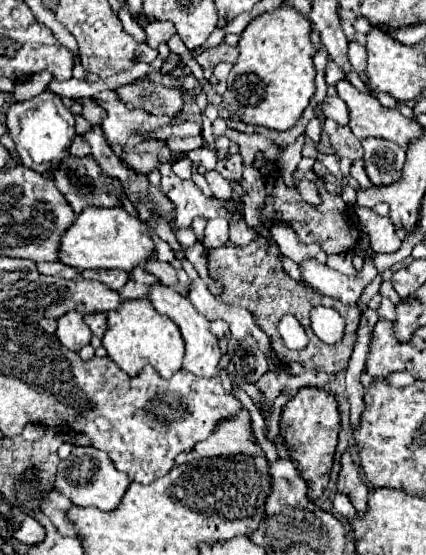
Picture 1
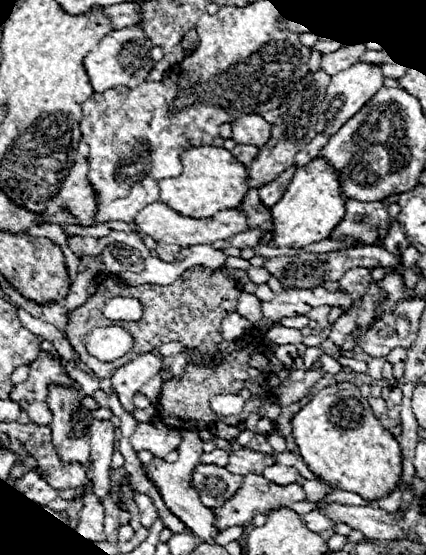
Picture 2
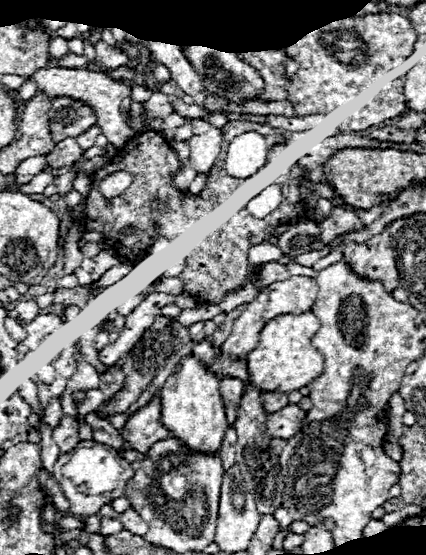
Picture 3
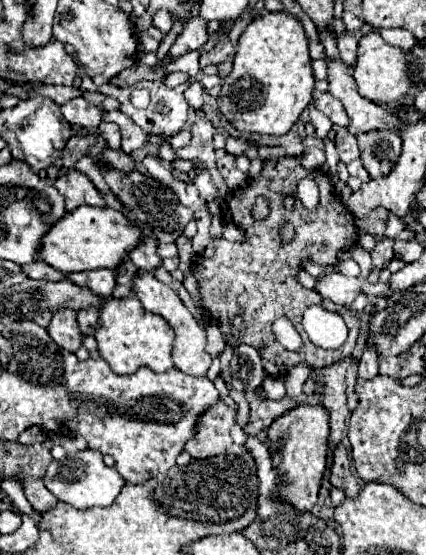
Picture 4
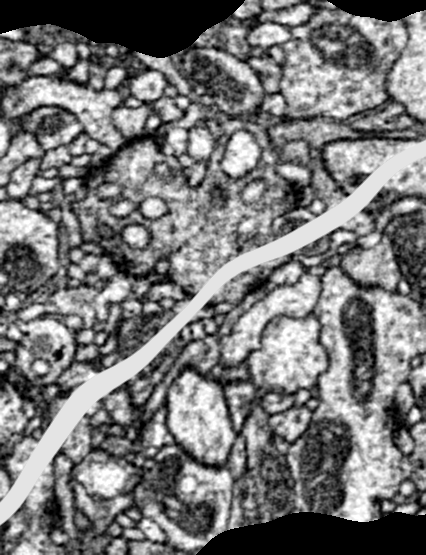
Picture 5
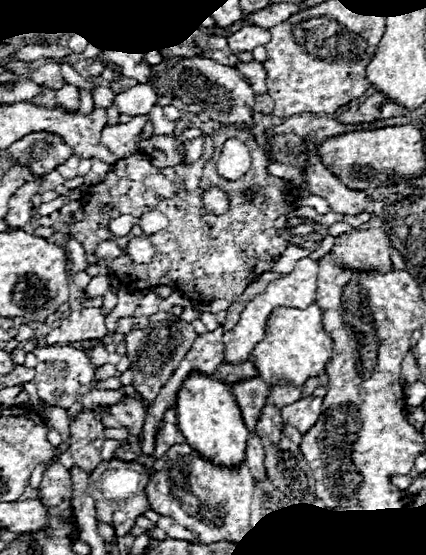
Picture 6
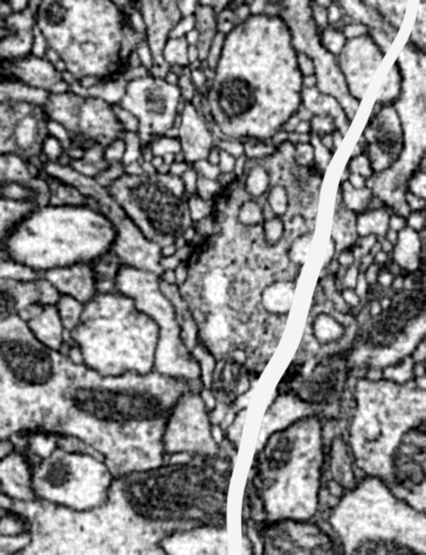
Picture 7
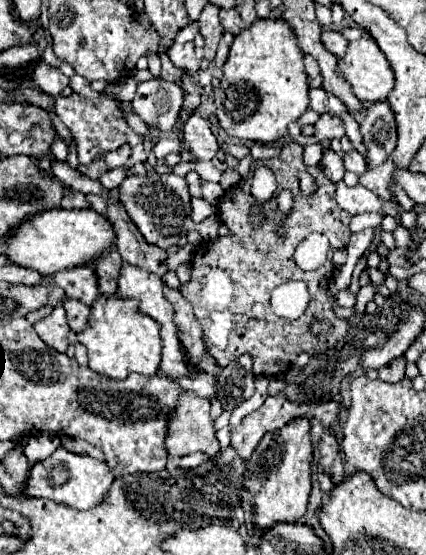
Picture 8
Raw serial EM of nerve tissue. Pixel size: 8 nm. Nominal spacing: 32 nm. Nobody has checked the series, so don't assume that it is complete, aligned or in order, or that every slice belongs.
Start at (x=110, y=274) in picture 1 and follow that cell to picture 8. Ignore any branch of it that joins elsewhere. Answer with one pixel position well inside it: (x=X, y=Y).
(x=83, y=284)

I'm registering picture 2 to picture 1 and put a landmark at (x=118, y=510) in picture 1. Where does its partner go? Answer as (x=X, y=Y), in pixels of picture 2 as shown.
(x=77, y=66)

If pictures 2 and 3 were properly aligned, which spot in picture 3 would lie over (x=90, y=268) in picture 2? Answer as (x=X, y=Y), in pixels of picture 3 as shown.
(x=316, y=209)

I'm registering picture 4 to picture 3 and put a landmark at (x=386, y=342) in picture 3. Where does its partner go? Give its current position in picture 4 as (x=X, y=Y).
(x=138, y=439)

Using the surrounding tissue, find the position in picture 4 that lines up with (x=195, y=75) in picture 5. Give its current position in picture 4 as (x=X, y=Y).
(x=408, y=295)

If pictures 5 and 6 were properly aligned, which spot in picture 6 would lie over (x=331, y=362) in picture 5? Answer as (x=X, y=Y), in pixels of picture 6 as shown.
(x=333, y=344)

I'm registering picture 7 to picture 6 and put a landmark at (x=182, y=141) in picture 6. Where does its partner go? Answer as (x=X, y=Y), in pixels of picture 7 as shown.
(x=358, y=283)

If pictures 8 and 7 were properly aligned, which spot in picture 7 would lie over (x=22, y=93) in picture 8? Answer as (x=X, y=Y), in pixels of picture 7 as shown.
(x=11, y=90)

